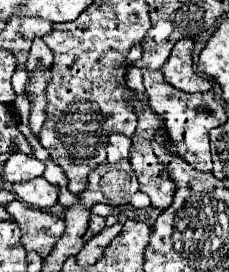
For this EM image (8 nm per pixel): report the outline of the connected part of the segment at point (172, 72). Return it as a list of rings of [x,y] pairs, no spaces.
[[[182,39],[174,45],[170,59],[162,67],[162,73],[166,81],[186,93],[198,93],[198,91],[210,91],[212,81],[206,77],[196,75],[192,67],[192,53],[194,53],[194,41],[192,39]]]

